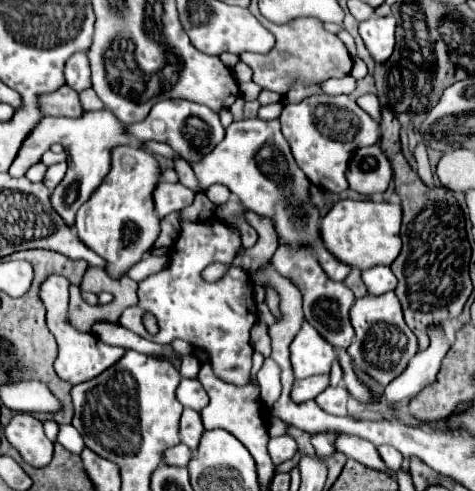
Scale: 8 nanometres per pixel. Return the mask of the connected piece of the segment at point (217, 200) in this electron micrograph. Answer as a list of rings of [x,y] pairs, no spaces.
[[[211,185],[211,187],[207,189],[205,195],[209,197],[211,203],[215,203],[215,205],[223,205],[223,203],[227,203],[227,199],[231,197],[231,191],[229,191],[225,185]]]

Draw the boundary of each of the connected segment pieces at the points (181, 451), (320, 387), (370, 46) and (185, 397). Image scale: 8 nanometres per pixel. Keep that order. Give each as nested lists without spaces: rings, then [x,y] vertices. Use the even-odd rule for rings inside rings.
[[[179,443],[177,447],[171,447],[167,451],[163,451],[163,465],[179,465],[179,467],[187,467],[191,459],[191,451],[187,449],[187,445]]]
[[[315,375],[315,377],[307,377],[303,381],[295,381],[293,389],[291,389],[291,399],[295,403],[305,403],[309,399],[315,399],[321,391],[325,391],[327,385],[329,385],[327,375]]]
[[[371,17],[359,23],[359,35],[375,63],[385,63],[395,49],[395,17]]]
[[[183,379],[181,385],[177,387],[177,399],[181,401],[183,407],[195,409],[195,411],[201,411],[209,403],[207,391],[197,379]]]

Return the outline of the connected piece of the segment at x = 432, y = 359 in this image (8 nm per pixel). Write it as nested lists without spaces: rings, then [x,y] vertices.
[[[439,325],[427,329],[431,345],[425,351],[419,351],[407,365],[407,369],[385,387],[387,403],[399,403],[403,399],[415,397],[421,389],[431,385],[439,373],[441,361],[449,351],[449,341],[445,331]]]

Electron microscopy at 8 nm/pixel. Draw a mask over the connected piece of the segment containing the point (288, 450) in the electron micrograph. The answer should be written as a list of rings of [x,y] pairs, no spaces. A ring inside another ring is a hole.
[[[283,435],[283,437],[271,439],[267,449],[269,449],[269,457],[271,457],[273,465],[279,465],[293,457],[293,453],[297,451],[297,443],[289,435]]]

